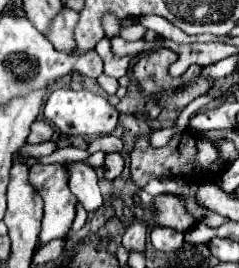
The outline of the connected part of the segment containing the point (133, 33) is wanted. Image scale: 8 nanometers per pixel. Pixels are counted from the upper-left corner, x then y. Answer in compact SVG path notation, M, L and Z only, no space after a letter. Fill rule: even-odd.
M134 24L134 26L124 28L124 30L120 32L120 36L122 36L124 40L140 40L144 34L146 34L146 28L144 28L142 24Z

